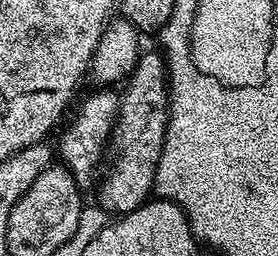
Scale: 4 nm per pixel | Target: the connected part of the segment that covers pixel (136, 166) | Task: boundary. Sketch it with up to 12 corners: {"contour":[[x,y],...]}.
{"contour":[[142,52],[119,93],[104,208],[135,211],[165,142],[164,56]]}

